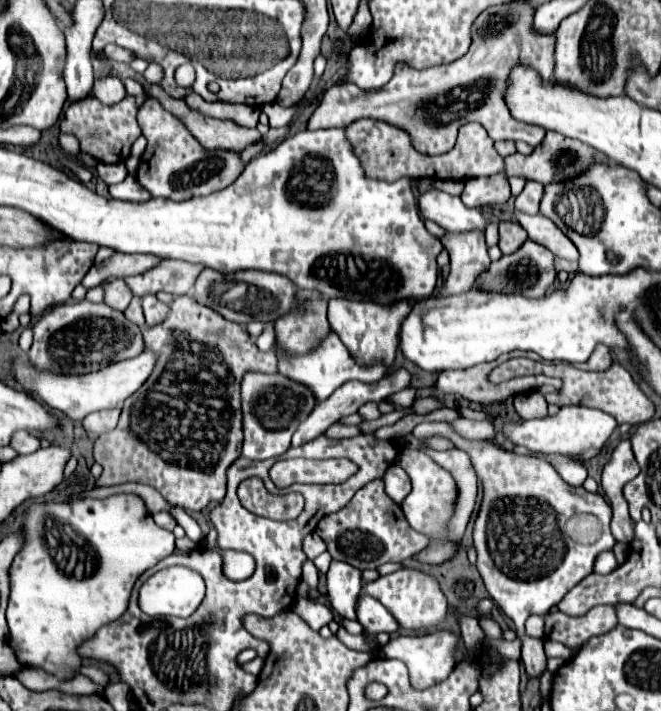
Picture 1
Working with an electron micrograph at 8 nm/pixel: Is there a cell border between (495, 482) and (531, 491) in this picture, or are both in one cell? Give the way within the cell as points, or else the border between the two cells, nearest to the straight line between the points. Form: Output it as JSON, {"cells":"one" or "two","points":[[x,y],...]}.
{"cells":"one","points":[[500,488]]}

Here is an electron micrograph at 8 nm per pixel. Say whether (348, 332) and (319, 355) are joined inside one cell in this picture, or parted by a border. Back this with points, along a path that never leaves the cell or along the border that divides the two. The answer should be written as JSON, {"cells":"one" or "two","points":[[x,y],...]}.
{"cells":"two","points":[[330,330],[333,330],[338,335],[338,338],[349,348],[349,351],[359,363],[370,365],[377,361],[384,361],[389,369]]}

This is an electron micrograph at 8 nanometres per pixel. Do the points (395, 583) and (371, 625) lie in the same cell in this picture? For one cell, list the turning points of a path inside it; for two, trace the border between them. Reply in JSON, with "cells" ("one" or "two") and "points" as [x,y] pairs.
{"cells":"two","points":[[362,594],[370,595],[377,599],[379,603],[382,603],[383,607],[386,607],[387,611],[396,619],[400,628]]}

